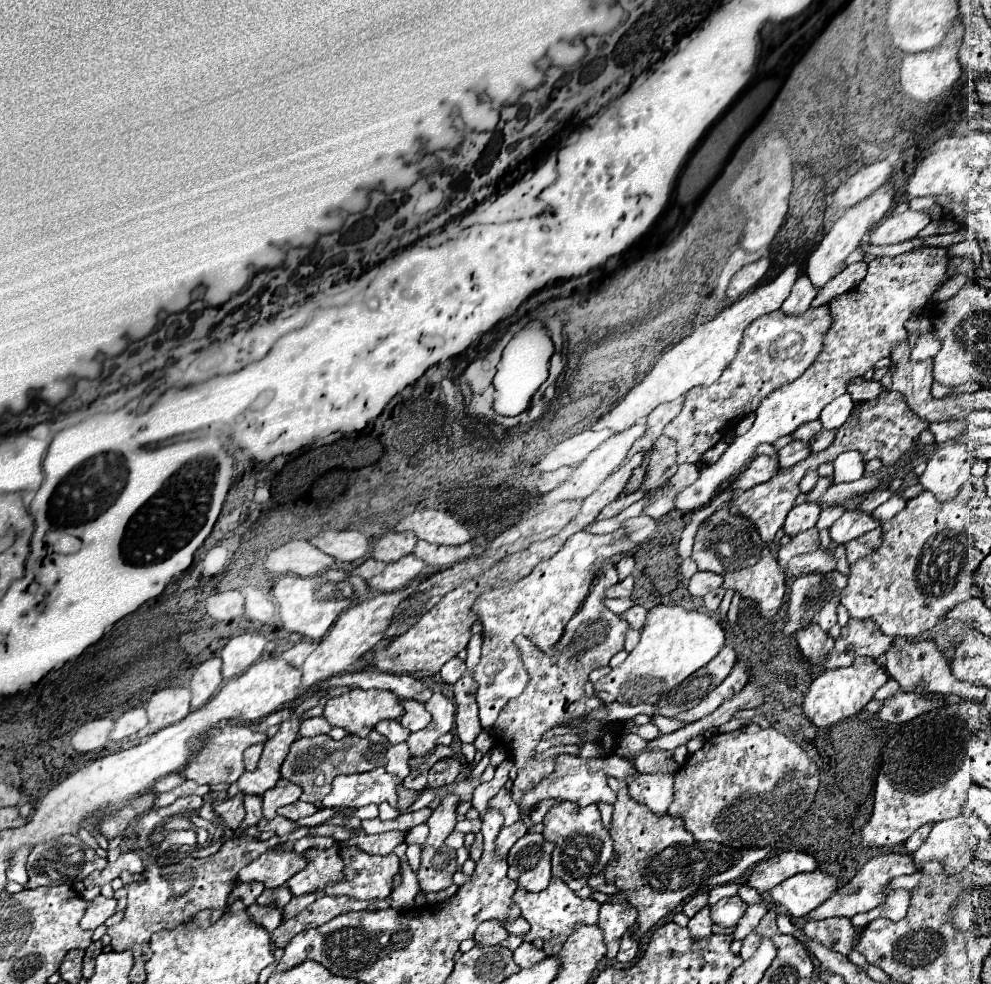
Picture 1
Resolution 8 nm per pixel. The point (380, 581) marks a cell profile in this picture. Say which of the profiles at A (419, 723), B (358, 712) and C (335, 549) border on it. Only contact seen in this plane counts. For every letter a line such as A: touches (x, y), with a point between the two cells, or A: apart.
A: apart
B: apart
C: apart

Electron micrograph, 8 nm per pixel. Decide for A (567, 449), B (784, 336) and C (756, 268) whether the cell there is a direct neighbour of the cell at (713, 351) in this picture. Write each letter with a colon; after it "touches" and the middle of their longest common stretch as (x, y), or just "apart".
A: touches (604, 427)
B: touches (737, 351)
C: touches (744, 294)

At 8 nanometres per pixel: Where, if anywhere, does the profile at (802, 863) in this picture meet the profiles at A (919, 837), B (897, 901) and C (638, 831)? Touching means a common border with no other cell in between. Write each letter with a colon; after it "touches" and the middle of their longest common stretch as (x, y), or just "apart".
A: apart
B: apart
C: touches (764, 858)

